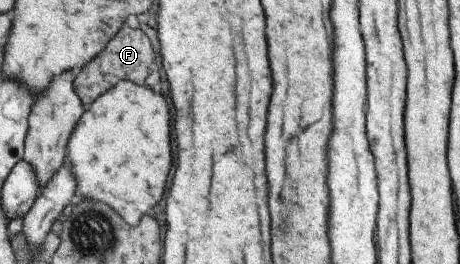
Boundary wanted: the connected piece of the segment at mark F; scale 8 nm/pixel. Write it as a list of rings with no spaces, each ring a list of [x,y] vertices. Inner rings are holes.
[[[123,25],[119,29],[119,33],[105,44],[105,47],[93,58],[93,61],[86,63],[79,69],[79,73],[73,79],[73,91],[77,93],[82,105],[87,107],[93,103],[96,97],[105,93],[118,81],[129,80],[135,85],[143,85],[151,63],[153,63],[153,49],[151,49],[149,39],[139,29],[131,29],[131,27]]]

